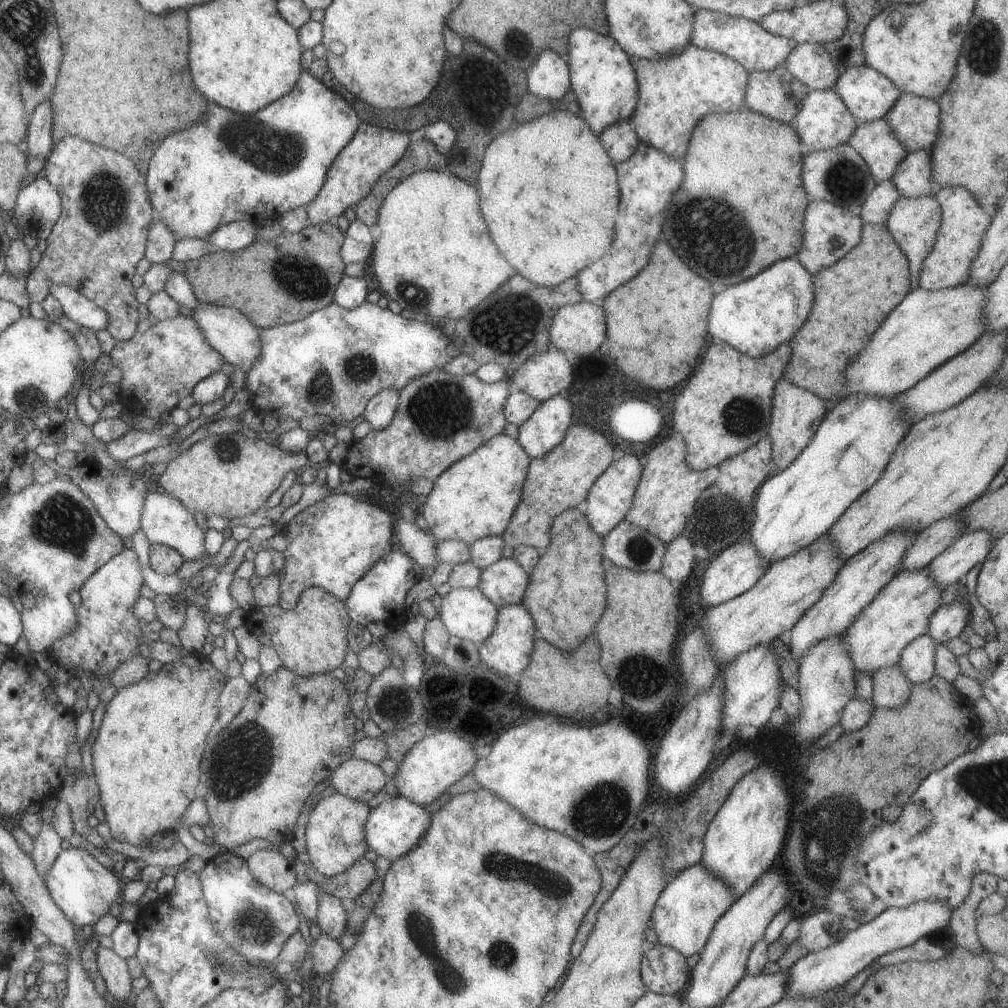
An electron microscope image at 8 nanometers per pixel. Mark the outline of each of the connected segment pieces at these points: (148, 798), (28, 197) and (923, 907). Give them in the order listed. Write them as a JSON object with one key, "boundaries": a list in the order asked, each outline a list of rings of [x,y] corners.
{"boundaries":[[[[200,652],[189,653],[185,657],[180,657],[170,664],[164,663],[159,671],[148,671],[140,682],[127,685],[124,688],[118,687],[118,692],[105,708],[105,717],[98,732],[95,746],[92,748],[95,773],[92,779],[100,787],[99,798],[105,810],[106,824],[110,827],[112,836],[117,841],[130,843],[135,847],[148,847],[150,846],[150,839],[158,832],[176,831],[179,828],[182,814],[186,812],[186,808],[192,804],[192,801],[197,798],[195,792],[197,791],[197,786],[199,785],[202,774],[204,740],[206,740],[208,732],[212,730],[212,726],[217,726],[217,718],[221,711],[220,693],[226,685],[227,681],[224,674],[220,673],[220,671],[212,665],[206,654]]],[[[42,175],[19,190],[16,206],[10,213],[10,216],[12,216],[12,219],[20,232],[19,236],[23,238],[28,235],[36,239],[47,239],[60,215],[60,194],[58,194],[56,188],[48,182],[48,179]]],[[[920,901],[905,909],[887,908],[870,922],[862,923],[856,930],[848,930],[842,939],[828,948],[809,952],[805,957],[798,959],[785,973],[785,996],[812,999],[838,989],[879,956],[910,946],[919,938],[931,937],[934,932],[944,930],[949,926],[953,910],[939,901]]]]}

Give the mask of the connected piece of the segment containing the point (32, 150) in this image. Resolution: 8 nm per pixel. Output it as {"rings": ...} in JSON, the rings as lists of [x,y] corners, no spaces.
{"rings":[[[50,99],[38,103],[34,112],[28,118],[26,142],[29,152],[26,153],[28,160],[34,156],[43,156],[46,159],[54,148],[52,138],[53,106]]]}

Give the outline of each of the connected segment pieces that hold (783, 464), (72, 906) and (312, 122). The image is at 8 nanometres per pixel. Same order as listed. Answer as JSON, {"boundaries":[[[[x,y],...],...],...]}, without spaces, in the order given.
{"boundaries":[[[[784,378],[778,379],[774,387],[771,423],[769,426],[769,435],[773,440],[773,461],[778,471],[788,468],[806,448],[806,445],[810,444],[827,411],[824,400],[813,392],[792,384]]],[[[66,844],[63,851],[55,858],[56,862],[43,878],[54,902],[73,922],[75,927],[90,929],[104,914],[110,912],[112,902],[121,900],[122,882],[120,875],[98,863],[86,849],[73,844]]],[[[303,70],[298,82],[294,85],[292,92],[267,104],[264,108],[257,110],[253,115],[243,115],[229,108],[220,106],[214,101],[208,105],[208,118],[202,124],[171,134],[155,150],[153,157],[149,160],[149,171],[147,172],[147,189],[151,206],[158,213],[163,223],[173,232],[176,240],[185,238],[208,239],[209,236],[222,225],[232,221],[252,221],[254,224],[261,226],[268,221],[280,220],[281,216],[292,209],[302,205],[309,205],[316,195],[322,190],[322,185],[326,182],[327,172],[338,153],[354,138],[361,120],[352,110],[349,102],[340,98],[333,90],[324,86],[311,72]]]]}

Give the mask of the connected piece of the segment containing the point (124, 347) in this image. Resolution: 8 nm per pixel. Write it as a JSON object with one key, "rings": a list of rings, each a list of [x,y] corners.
{"rings":[[[182,314],[163,321],[159,321],[152,315],[141,319],[135,335],[127,341],[116,341],[110,356],[114,366],[123,372],[120,394],[126,403],[127,410],[132,413],[144,412],[156,419],[161,414],[178,407],[180,400],[191,395],[193,388],[201,380],[221,371],[222,364],[226,361],[213,346],[210,346],[196,319]]]}

